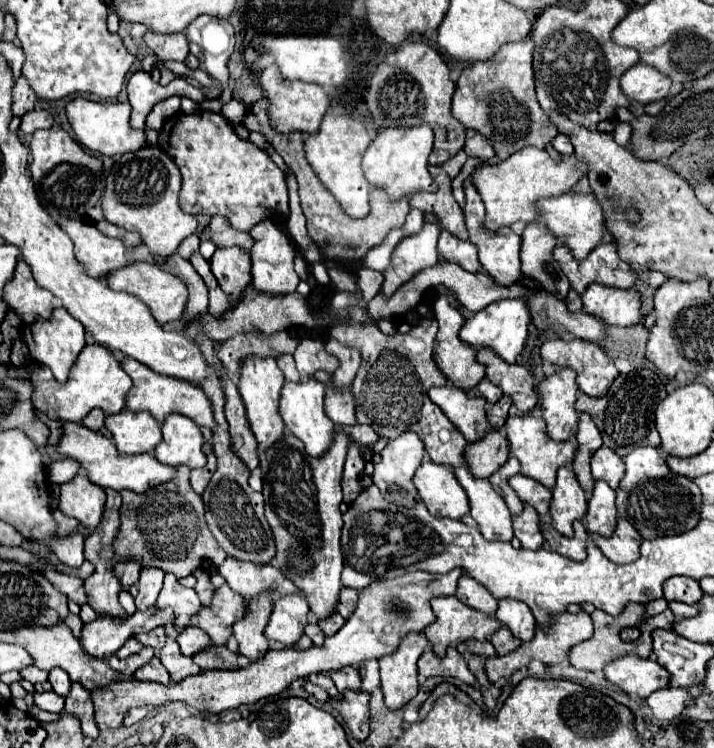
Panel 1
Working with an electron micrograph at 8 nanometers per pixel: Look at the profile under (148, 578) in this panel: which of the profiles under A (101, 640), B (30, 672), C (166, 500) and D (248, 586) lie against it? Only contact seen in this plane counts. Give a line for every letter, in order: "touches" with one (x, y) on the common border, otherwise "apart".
A: touches (146, 608)
B: apart
C: touches (154, 567)
D: apart

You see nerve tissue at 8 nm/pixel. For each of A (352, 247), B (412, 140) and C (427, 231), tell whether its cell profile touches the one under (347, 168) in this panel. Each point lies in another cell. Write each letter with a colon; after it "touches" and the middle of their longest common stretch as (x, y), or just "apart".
A: touches (330, 191)
B: touches (362, 166)
C: apart

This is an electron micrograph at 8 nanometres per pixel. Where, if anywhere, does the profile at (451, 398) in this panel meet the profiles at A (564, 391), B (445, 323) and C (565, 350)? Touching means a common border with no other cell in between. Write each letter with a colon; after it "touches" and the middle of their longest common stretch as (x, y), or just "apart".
A: apart
B: touches (457, 386)
C: apart

